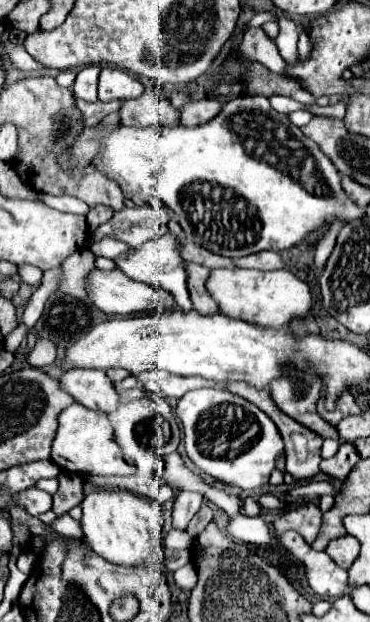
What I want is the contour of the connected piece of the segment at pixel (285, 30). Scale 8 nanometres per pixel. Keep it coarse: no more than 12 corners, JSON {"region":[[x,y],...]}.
{"region":[[279,17],[275,43],[287,63],[297,61],[297,25]]}

